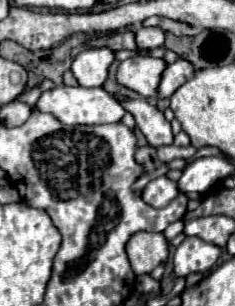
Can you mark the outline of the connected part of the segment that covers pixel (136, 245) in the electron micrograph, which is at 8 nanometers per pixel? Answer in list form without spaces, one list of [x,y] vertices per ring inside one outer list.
[[[136,233],[128,245],[126,253],[136,275],[150,275],[158,265],[168,261],[168,241],[162,233]]]

